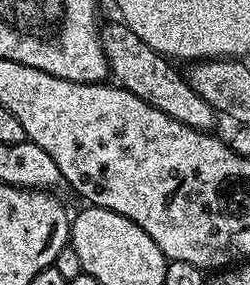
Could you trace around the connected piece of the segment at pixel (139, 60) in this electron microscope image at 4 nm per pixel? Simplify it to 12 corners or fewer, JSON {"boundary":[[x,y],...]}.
{"boundary":[[124,23],[100,30],[112,80],[192,129],[219,114]]}

